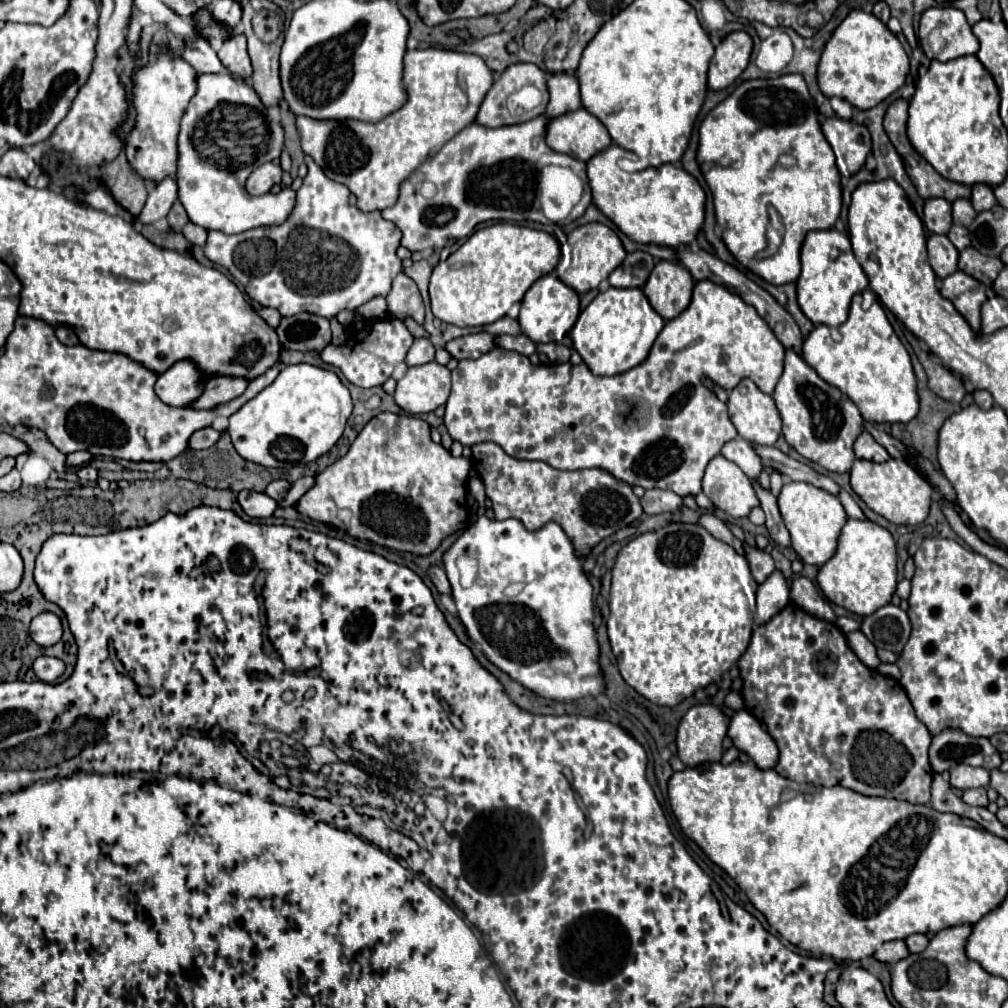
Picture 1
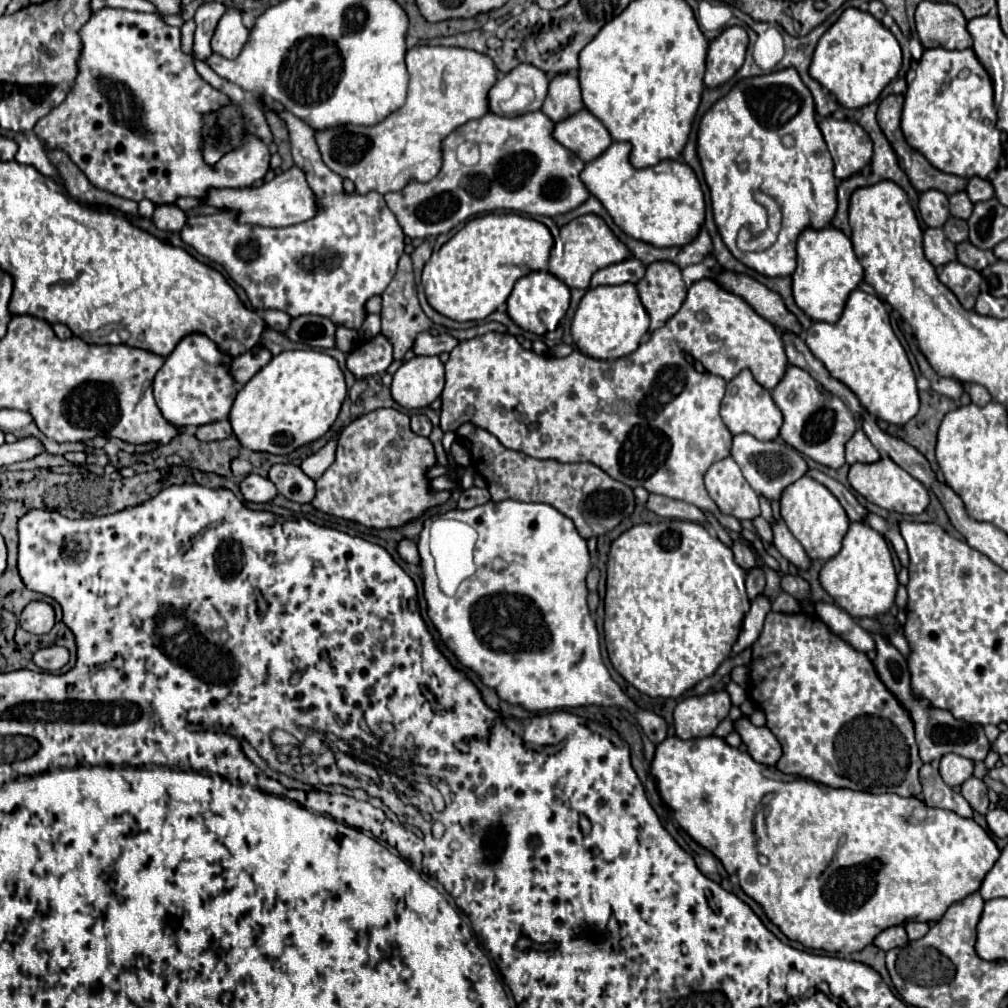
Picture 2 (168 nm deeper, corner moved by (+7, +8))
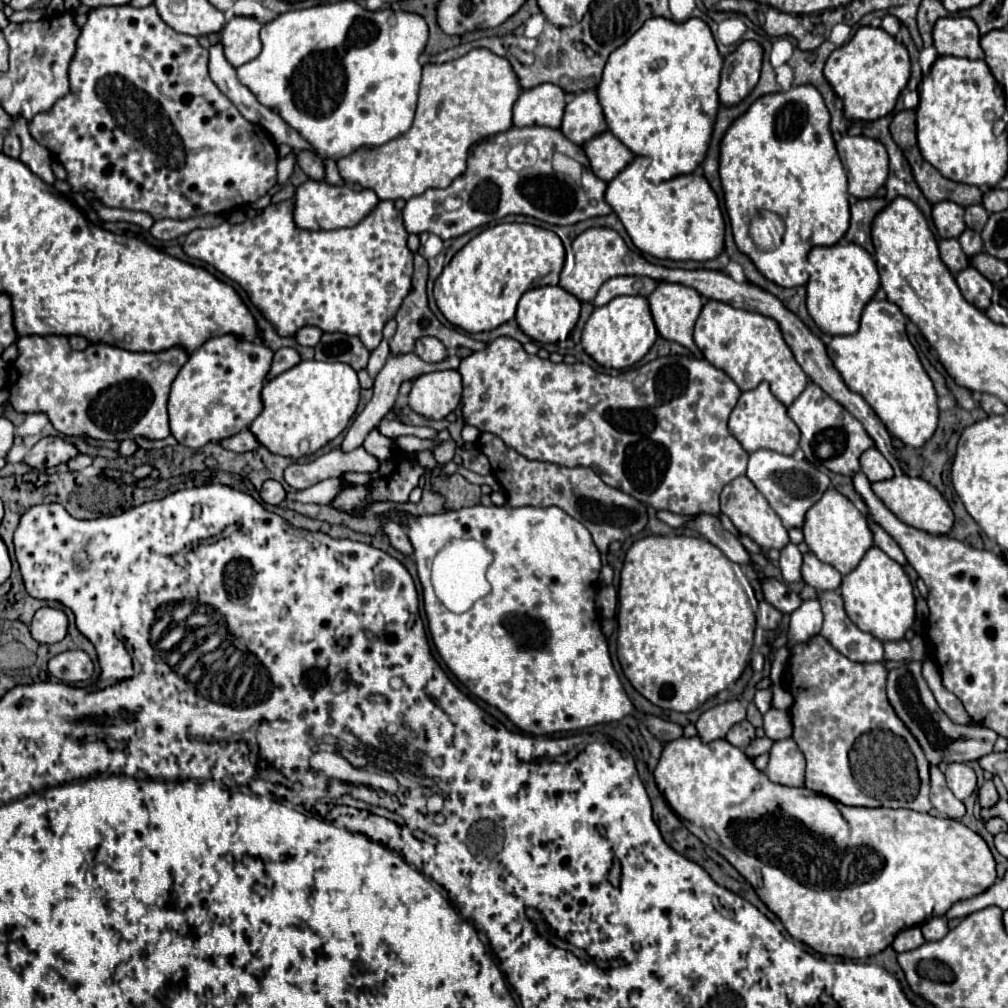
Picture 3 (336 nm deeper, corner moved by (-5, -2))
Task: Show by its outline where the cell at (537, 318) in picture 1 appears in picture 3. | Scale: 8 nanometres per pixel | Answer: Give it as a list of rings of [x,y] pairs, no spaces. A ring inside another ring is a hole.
[[[541,286],[541,288],[533,288],[523,294],[517,306],[515,320],[519,328],[535,342],[541,342],[541,344],[561,342],[569,338],[571,330],[575,328],[579,320],[579,310],[581,310],[581,302],[573,294],[565,292],[561,286]]]

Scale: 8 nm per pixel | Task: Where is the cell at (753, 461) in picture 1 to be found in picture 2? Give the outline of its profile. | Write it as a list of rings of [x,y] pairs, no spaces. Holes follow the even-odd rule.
[[[737,434],[733,438],[733,446],[731,446],[731,458],[739,464],[739,468],[743,470],[745,480],[751,484],[751,488],[757,492],[757,496],[771,500],[779,500],[783,490],[787,486],[791,486],[793,482],[797,482],[799,478],[803,478],[809,470],[805,458],[799,454],[797,450],[793,450],[789,444],[779,444],[775,440],[771,442],[761,442],[751,434]]]

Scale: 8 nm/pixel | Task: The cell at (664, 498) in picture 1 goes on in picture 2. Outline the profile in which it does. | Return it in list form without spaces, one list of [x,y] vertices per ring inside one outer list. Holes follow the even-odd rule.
[[[651,494],[645,508],[649,508],[651,512],[663,516],[663,518],[673,518],[673,520],[689,520],[689,522],[707,522],[707,516],[703,514],[703,510],[699,510],[693,504],[681,502],[681,500],[673,500],[673,498],[665,498],[665,496],[657,496]]]

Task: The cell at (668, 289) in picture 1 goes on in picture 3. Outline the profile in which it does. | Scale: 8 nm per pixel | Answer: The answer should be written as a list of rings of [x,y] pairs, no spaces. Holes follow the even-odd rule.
[[[659,282],[649,296],[649,306],[657,332],[663,338],[683,344],[699,359],[704,357],[693,342],[693,324],[703,308],[695,288],[675,282]]]

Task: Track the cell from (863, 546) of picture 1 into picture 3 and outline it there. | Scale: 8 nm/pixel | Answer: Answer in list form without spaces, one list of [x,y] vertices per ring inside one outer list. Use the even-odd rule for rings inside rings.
[[[871,546],[859,566],[843,576],[841,582],[841,598],[845,602],[847,616],[863,630],[879,638],[881,642],[901,640],[905,632],[911,628],[915,618],[915,598],[913,586],[903,570],[893,558],[885,556],[881,548]]]

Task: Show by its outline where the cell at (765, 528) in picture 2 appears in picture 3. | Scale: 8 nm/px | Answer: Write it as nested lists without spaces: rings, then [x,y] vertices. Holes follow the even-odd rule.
[[[789,542],[781,550],[781,558],[779,558],[779,566],[781,566],[785,582],[797,582],[797,580],[801,580],[801,562],[803,562],[801,552],[797,550],[797,546],[793,542]]]

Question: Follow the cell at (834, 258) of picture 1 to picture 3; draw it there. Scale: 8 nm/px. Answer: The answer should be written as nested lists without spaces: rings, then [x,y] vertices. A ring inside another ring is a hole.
[[[839,242],[833,246],[817,246],[809,252],[809,282],[807,282],[807,310],[821,332],[855,334],[865,304],[879,288],[879,274],[875,260],[857,244]]]

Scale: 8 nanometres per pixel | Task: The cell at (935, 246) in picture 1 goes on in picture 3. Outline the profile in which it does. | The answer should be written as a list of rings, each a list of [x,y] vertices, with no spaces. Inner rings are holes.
[[[941,240],[939,242],[939,252],[941,252],[941,260],[943,264],[953,272],[961,272],[969,266],[969,256],[965,256],[965,252],[961,250],[959,242],[957,240]]]

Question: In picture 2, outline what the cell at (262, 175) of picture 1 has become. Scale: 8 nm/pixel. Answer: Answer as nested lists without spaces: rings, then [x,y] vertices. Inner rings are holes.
[[[101,8],[99,12],[93,12],[91,18],[87,20],[87,24],[81,26],[79,30],[79,38],[81,38],[81,56],[77,60],[77,78],[75,78],[75,84],[73,88],[69,90],[67,98],[55,106],[47,116],[39,118],[33,132],[39,136],[39,140],[47,146],[47,150],[63,150],[73,164],[79,166],[79,170],[89,178],[89,182],[99,188],[99,190],[105,190],[109,194],[115,194],[115,196],[121,196],[121,198],[127,198],[127,200],[151,200],[153,204],[161,206],[161,204],[175,204],[177,198],[183,198],[183,196],[195,196],[195,198],[205,198],[209,190],[213,188],[245,188],[245,186],[251,186],[253,182],[261,180],[267,170],[269,170],[269,150],[267,146],[255,136],[255,134],[247,134],[241,142],[241,146],[237,150],[231,150],[229,154],[221,156],[221,160],[215,164],[215,166],[209,166],[205,160],[203,160],[203,118],[205,114],[213,114],[217,112],[219,108],[223,106],[229,106],[231,100],[215,90],[211,84],[207,84],[195,70],[195,62],[193,62],[193,56],[185,54],[181,50],[181,30],[179,28],[173,28],[169,24],[163,22],[163,18],[159,14],[147,14],[147,12],[131,12],[131,10],[123,10],[123,8]]]

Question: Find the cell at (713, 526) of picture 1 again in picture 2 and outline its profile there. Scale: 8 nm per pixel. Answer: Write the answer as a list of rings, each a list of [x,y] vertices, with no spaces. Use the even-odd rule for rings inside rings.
[[[735,542],[735,544],[733,544],[733,554],[735,554],[735,562],[737,562],[745,572],[749,572],[749,570],[753,570],[753,568],[757,566],[755,554],[753,554],[747,546]]]

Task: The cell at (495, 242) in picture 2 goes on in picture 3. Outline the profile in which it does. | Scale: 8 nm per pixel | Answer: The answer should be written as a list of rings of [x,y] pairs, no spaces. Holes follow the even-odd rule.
[[[497,224],[491,228],[481,230],[473,240],[469,240],[455,256],[453,260],[443,268],[441,276],[435,280],[433,296],[437,302],[437,308],[441,314],[457,328],[463,328],[467,332],[485,332],[493,330],[509,320],[515,318],[517,302],[519,298],[533,286],[541,284],[545,278],[545,286],[555,286],[559,282],[559,274],[565,262],[565,248],[561,238],[545,228],[533,226],[533,224]]]

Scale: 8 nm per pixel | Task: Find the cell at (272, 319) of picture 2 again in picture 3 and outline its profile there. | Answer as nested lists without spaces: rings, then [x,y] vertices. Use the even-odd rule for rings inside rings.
[[[305,326],[305,328],[297,330],[297,334],[295,334],[295,340],[297,340],[297,344],[301,344],[301,346],[315,346],[315,344],[319,342],[321,334],[323,334],[323,332],[321,332],[319,328]]]

